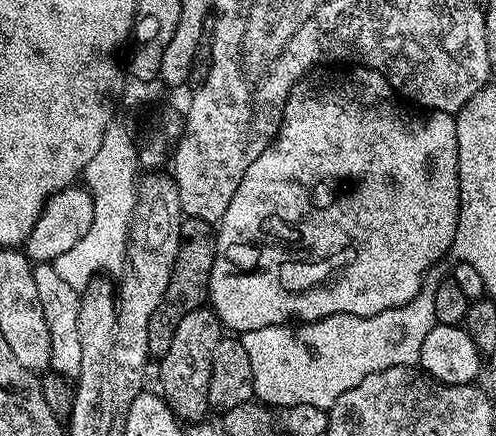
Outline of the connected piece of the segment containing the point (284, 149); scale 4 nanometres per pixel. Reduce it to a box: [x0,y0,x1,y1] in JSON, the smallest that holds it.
[208,68,461,334]

